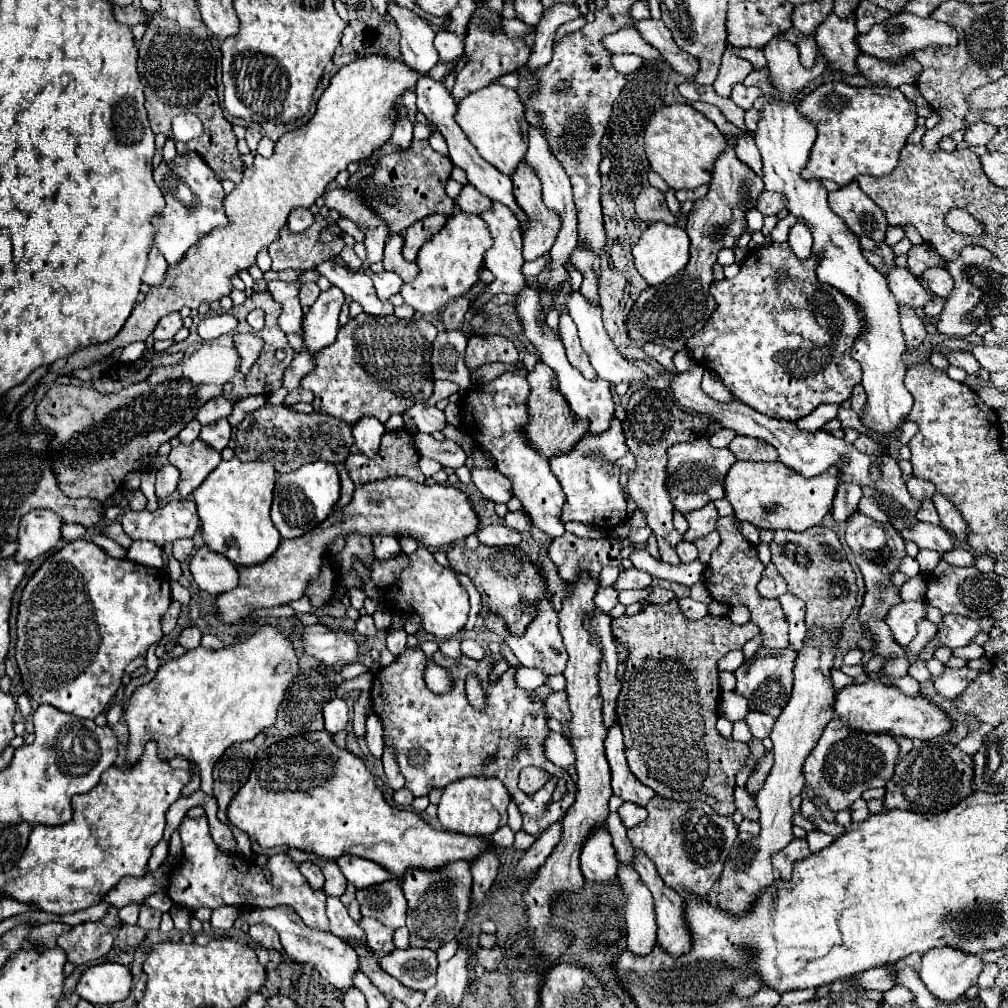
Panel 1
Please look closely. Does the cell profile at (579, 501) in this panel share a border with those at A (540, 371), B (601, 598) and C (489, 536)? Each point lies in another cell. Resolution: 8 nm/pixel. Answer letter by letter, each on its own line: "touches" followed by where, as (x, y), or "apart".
A: touches (570, 449)
B: apart
C: apart

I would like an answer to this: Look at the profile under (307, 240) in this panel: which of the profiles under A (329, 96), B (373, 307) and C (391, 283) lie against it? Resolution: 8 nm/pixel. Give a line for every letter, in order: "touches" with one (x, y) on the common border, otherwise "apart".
A: touches (277, 236)
B: touches (322, 261)
C: apart

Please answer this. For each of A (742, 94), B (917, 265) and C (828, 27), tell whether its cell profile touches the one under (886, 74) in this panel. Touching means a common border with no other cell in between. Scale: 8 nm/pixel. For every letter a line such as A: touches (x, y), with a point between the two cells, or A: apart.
A: apart
B: apart
C: touches (855, 63)

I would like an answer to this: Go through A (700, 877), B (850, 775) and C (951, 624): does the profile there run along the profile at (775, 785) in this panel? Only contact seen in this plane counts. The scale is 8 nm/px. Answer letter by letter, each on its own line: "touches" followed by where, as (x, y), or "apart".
A: touches (724, 862)
B: touches (810, 752)
C: apart

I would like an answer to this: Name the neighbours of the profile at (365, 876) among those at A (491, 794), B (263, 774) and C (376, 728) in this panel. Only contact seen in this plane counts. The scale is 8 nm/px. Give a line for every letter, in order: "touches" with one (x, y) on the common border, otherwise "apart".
A: apart
B: touches (368, 860)
C: apart

